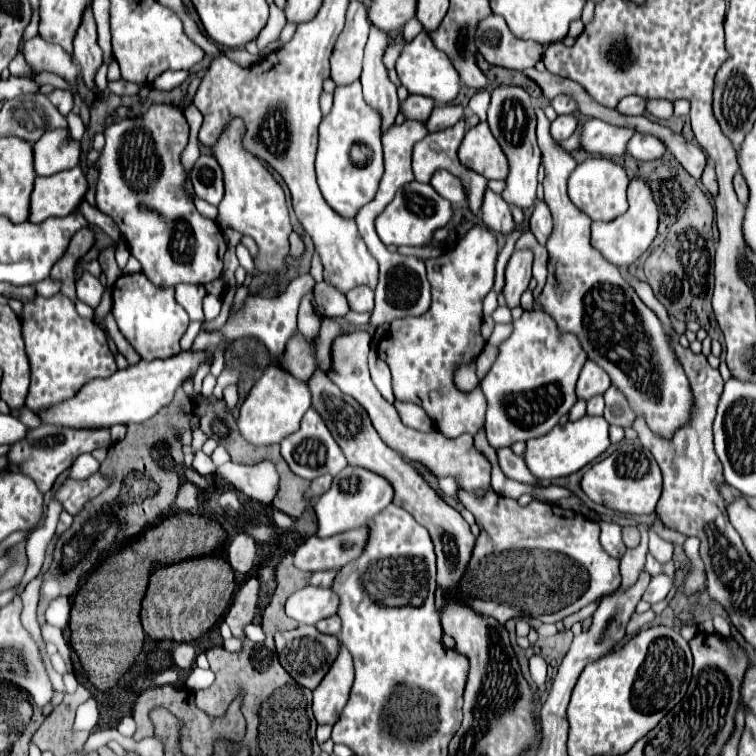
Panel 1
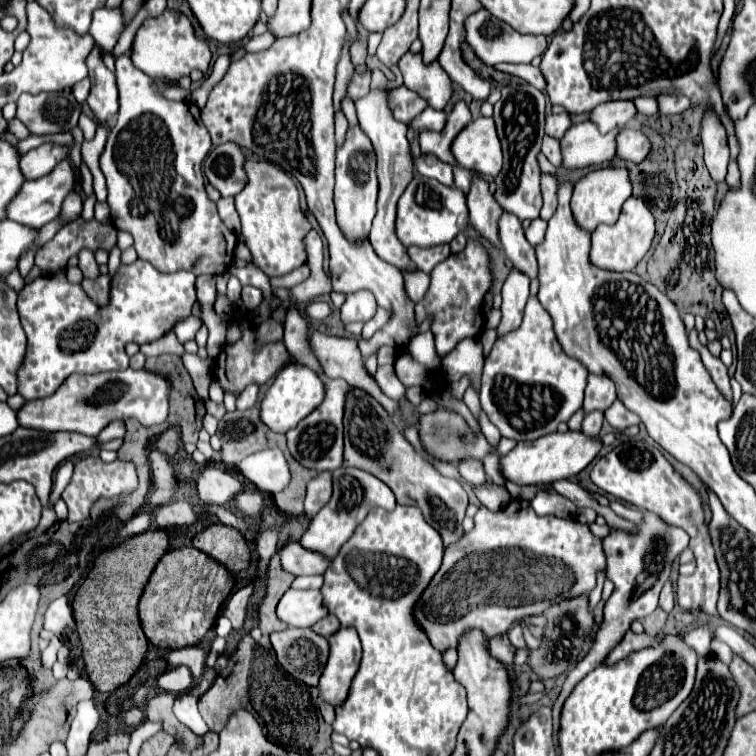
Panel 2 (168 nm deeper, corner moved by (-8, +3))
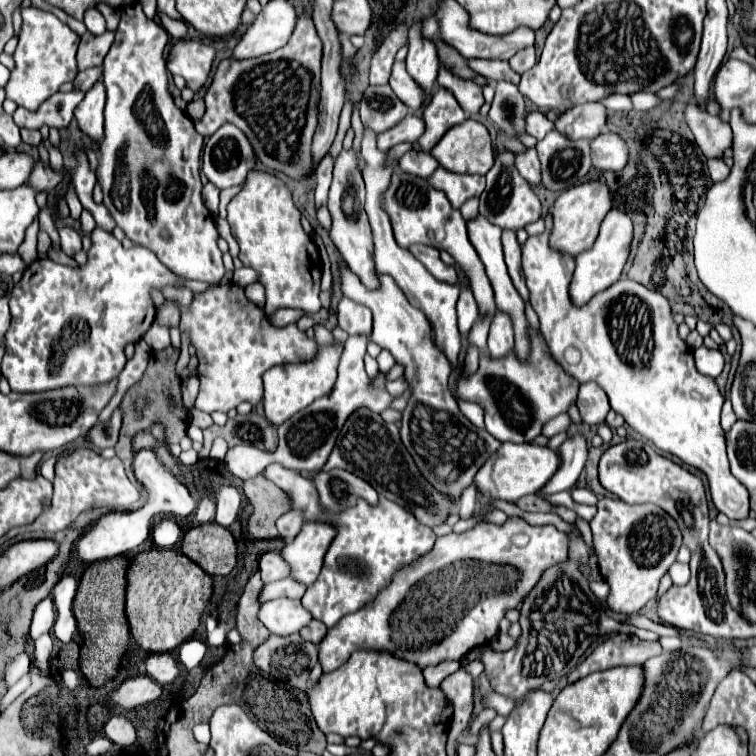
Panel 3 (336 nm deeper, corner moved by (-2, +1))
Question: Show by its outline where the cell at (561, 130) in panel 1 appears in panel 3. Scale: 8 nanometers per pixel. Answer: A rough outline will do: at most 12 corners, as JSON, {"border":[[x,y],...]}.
{"border":[[542,112],[526,116],[526,134],[542,140],[552,122]]}

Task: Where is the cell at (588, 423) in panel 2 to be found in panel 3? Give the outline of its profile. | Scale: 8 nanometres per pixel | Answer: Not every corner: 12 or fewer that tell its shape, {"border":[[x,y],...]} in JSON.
{"border":[[568,438],[540,494],[570,490],[586,462],[586,438]]}

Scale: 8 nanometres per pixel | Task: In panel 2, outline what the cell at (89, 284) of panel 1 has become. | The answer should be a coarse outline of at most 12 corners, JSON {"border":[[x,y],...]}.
{"border":[[92,250],[78,254],[84,278],[98,278],[100,270]]}

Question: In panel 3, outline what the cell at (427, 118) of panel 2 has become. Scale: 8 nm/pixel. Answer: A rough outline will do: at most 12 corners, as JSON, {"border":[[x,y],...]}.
{"border":[[408,114],[394,128],[376,134],[380,152],[416,142],[422,118]]}

